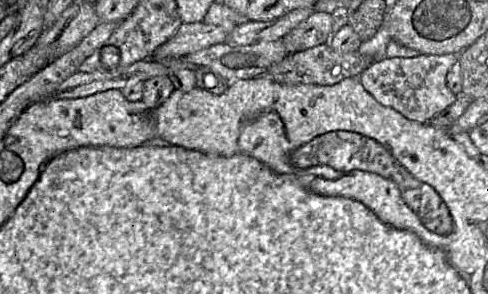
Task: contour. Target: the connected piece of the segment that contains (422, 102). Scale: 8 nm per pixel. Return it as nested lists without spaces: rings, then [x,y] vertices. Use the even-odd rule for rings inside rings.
[[[456,54],[419,55],[414,58],[385,58],[360,73],[359,81],[380,104],[391,107],[407,119],[428,123],[437,113],[451,105],[454,95],[446,85],[446,76],[458,60]]]

